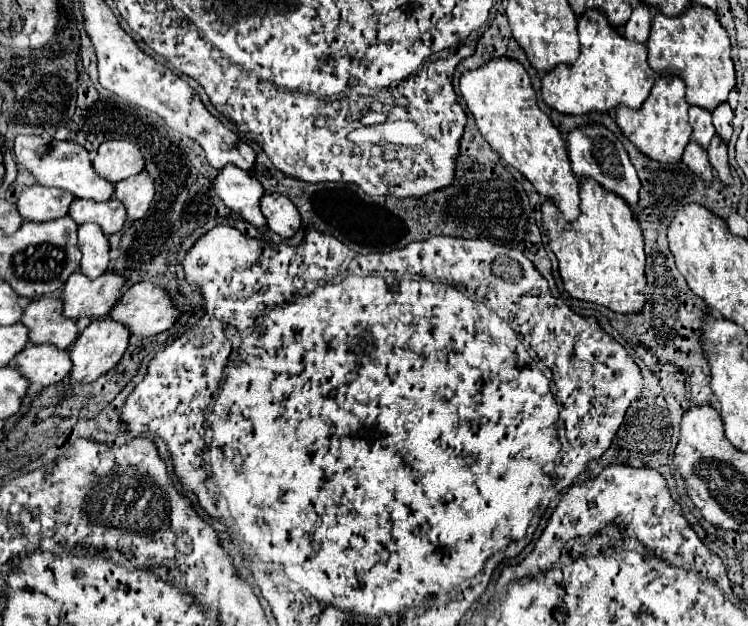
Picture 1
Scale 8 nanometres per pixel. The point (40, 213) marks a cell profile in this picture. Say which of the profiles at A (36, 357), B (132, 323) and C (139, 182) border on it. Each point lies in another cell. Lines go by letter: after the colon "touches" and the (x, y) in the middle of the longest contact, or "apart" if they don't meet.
A: apart
B: apart
C: apart

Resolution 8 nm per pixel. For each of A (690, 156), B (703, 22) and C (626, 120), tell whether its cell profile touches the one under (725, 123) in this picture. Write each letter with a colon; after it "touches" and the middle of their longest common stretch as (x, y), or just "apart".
A: apart
B: touches (718, 103)
C: apart

